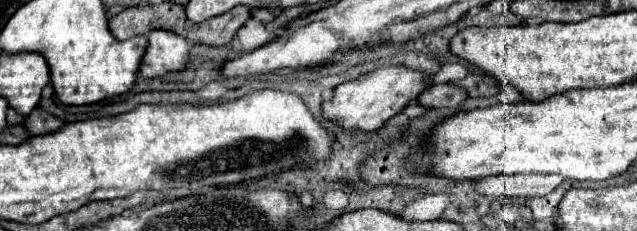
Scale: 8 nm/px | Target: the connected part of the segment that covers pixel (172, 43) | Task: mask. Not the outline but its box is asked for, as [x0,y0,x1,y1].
[139,30,191,78]

